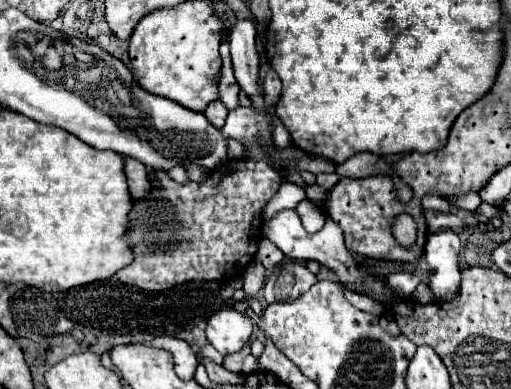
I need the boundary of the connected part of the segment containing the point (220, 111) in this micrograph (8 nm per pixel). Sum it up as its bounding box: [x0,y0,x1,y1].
[206,100,228,128]

